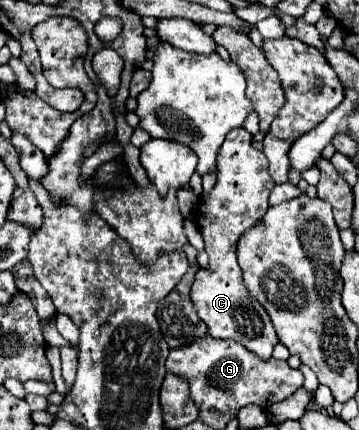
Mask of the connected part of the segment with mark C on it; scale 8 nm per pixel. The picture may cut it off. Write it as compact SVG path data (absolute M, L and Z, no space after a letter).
M234 128L220 152L218 152L218 180L212 192L200 200L196 212L196 224L202 232L206 252L210 256L210 264L206 270L196 272L196 280L192 284L192 304L196 306L198 318L208 326L208 334L212 338L234 338L234 342L252 350L262 360L272 358L272 350L278 344L274 326L264 310L264 306L254 300L244 282L238 266L238 240L250 226L256 226L270 208L268 194L274 188L274 180L268 174L268 160L262 150L252 146L252 134L244 128Z

